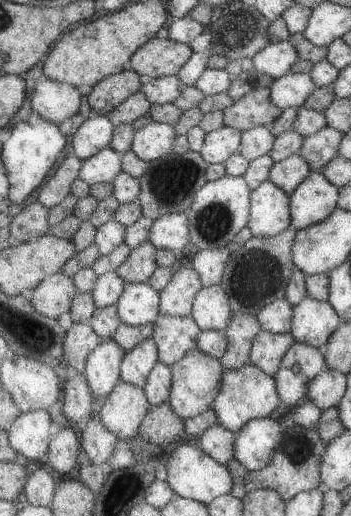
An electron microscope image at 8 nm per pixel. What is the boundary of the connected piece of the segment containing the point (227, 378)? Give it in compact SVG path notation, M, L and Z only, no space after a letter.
M242 364L236 370L222 369L222 380L211 409L216 414L216 423L230 432L237 433L249 420L267 417L280 404L273 377L259 371L258 368Z

